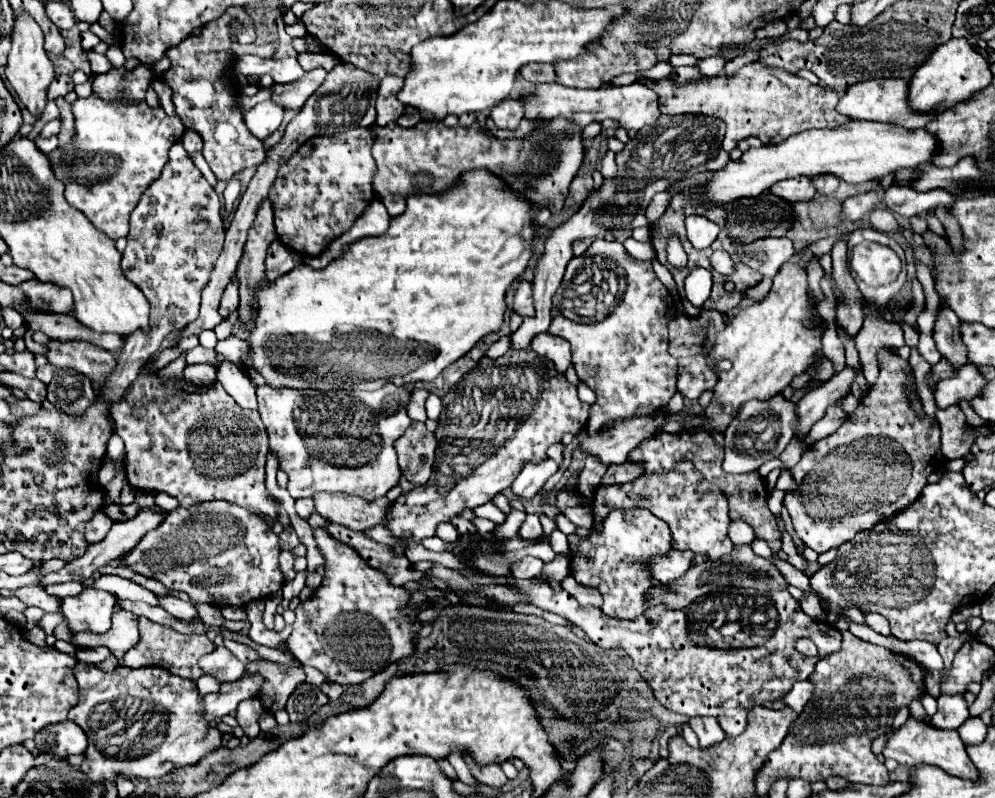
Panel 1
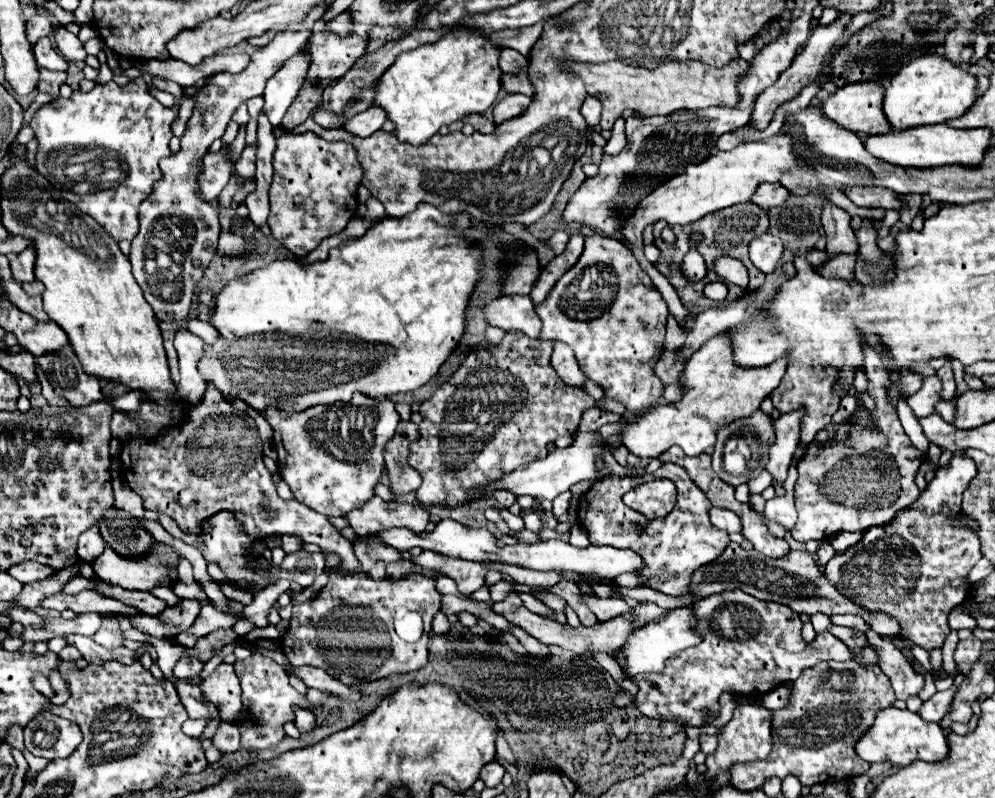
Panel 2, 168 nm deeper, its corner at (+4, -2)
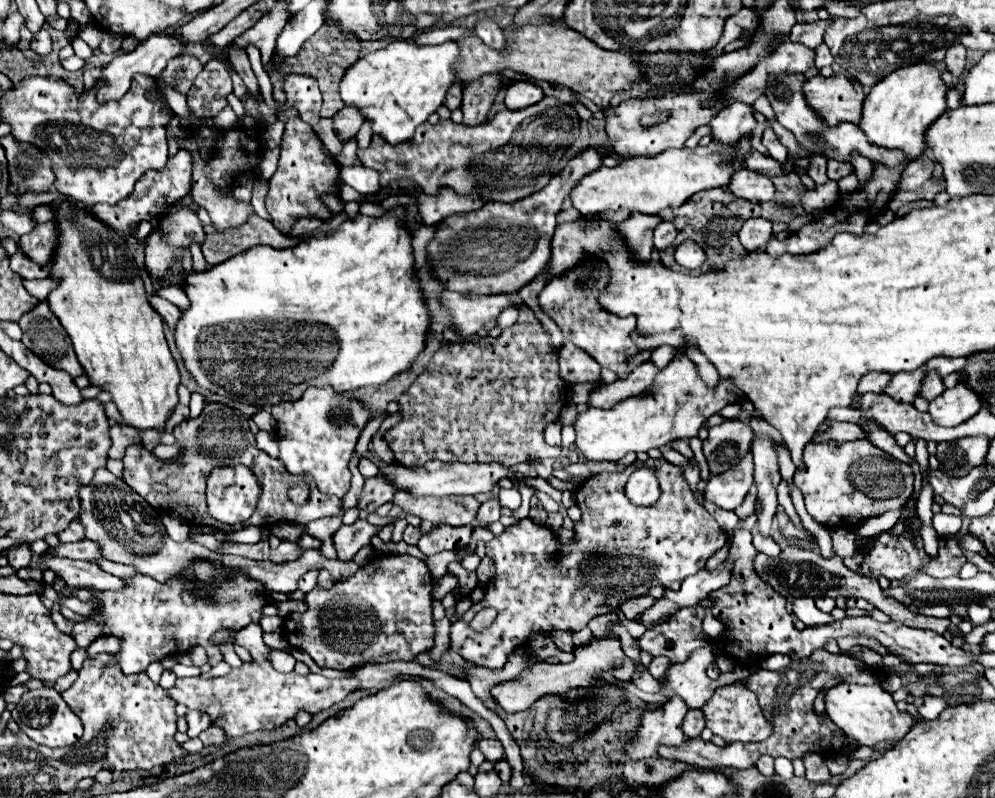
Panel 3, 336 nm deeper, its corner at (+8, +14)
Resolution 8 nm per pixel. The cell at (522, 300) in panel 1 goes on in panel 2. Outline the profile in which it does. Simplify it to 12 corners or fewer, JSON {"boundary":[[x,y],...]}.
{"boundary":[[528,296],[484,306],[490,326],[538,338],[542,322]]}

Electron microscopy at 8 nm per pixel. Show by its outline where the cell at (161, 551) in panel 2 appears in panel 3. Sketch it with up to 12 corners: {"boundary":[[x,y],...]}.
{"boundary":[[94,540],[60,544],[48,548],[50,554],[88,560],[104,560],[100,544]]}

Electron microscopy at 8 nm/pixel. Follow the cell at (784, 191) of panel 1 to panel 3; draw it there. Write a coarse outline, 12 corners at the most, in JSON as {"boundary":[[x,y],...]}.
{"boundary":[[750,168],[728,190],[750,202],[774,198],[772,180]]}

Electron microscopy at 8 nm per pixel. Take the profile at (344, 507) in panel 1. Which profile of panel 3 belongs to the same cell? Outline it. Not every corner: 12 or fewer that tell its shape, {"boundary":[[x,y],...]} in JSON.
{"boundary":[[396,490],[392,504],[420,520],[472,524],[474,496],[410,496]]}

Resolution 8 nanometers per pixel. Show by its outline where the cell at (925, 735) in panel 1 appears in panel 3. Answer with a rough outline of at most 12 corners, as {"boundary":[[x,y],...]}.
{"boundary":[[836,684],[826,712],[860,746],[900,742],[922,716],[878,684]]}

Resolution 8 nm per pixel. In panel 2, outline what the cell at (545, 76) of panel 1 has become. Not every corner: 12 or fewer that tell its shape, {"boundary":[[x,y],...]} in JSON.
{"boundary":[[502,48],[502,72],[518,72],[526,58],[512,50]]}

